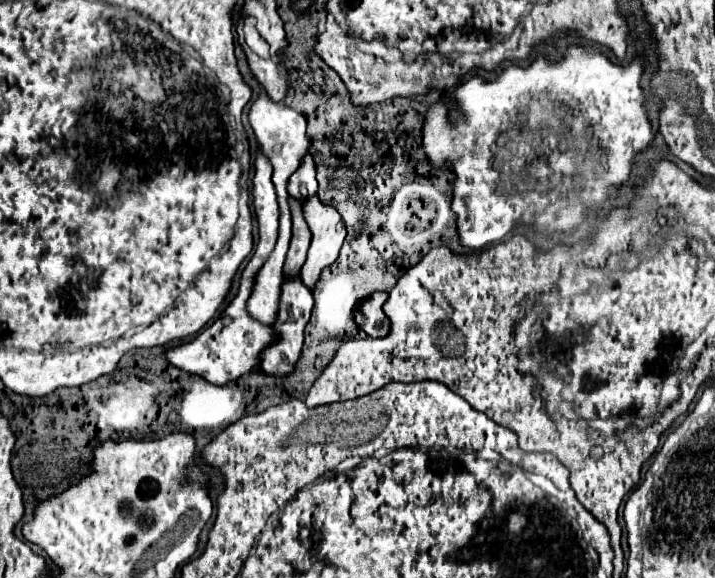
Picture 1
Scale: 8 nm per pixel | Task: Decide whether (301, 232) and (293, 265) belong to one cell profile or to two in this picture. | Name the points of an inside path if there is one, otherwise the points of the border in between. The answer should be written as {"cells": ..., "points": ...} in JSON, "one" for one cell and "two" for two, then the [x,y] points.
{"cells":"one","points":[[301,254]]}

